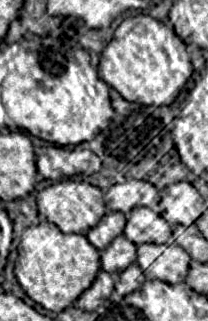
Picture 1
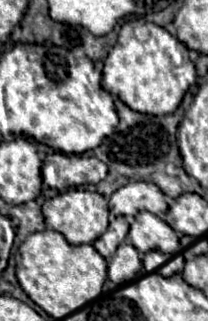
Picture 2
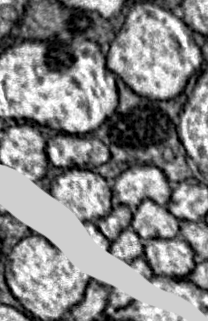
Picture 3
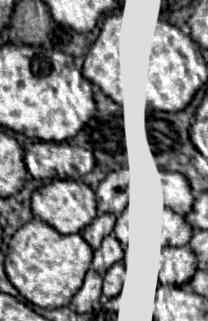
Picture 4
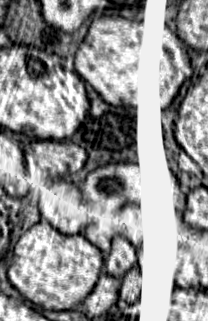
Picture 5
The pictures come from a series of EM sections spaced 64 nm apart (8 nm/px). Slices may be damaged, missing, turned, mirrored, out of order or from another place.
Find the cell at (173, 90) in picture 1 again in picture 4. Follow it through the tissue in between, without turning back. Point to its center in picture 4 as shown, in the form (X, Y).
(160, 66)

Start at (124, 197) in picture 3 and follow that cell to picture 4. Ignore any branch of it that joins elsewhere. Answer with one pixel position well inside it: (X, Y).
(115, 194)

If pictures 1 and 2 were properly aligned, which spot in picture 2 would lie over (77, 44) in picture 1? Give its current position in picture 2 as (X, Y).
(80, 49)

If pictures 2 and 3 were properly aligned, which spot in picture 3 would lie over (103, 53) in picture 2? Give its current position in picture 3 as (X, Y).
(111, 34)

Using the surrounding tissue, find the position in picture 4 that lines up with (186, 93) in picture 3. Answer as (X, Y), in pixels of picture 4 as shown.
(195, 104)

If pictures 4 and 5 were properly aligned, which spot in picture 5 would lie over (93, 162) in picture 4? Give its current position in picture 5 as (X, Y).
(84, 160)

